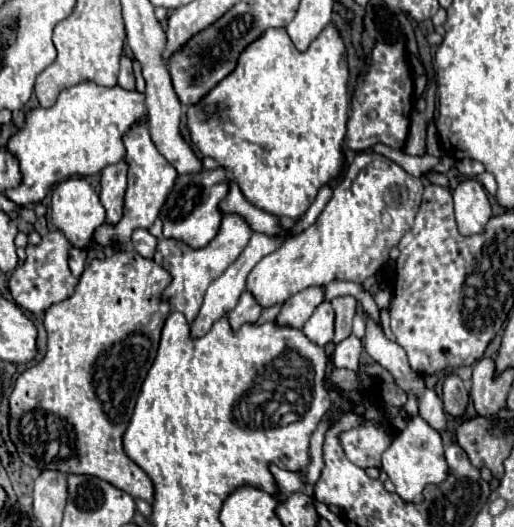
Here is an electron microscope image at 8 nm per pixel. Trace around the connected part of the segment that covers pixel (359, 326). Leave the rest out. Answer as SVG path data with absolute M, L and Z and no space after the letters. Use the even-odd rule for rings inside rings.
M361 302L357 306L357 314L355 314L355 320L353 320L353 334L357 338L365 336L365 322L363 322L363 306L361 306Z

